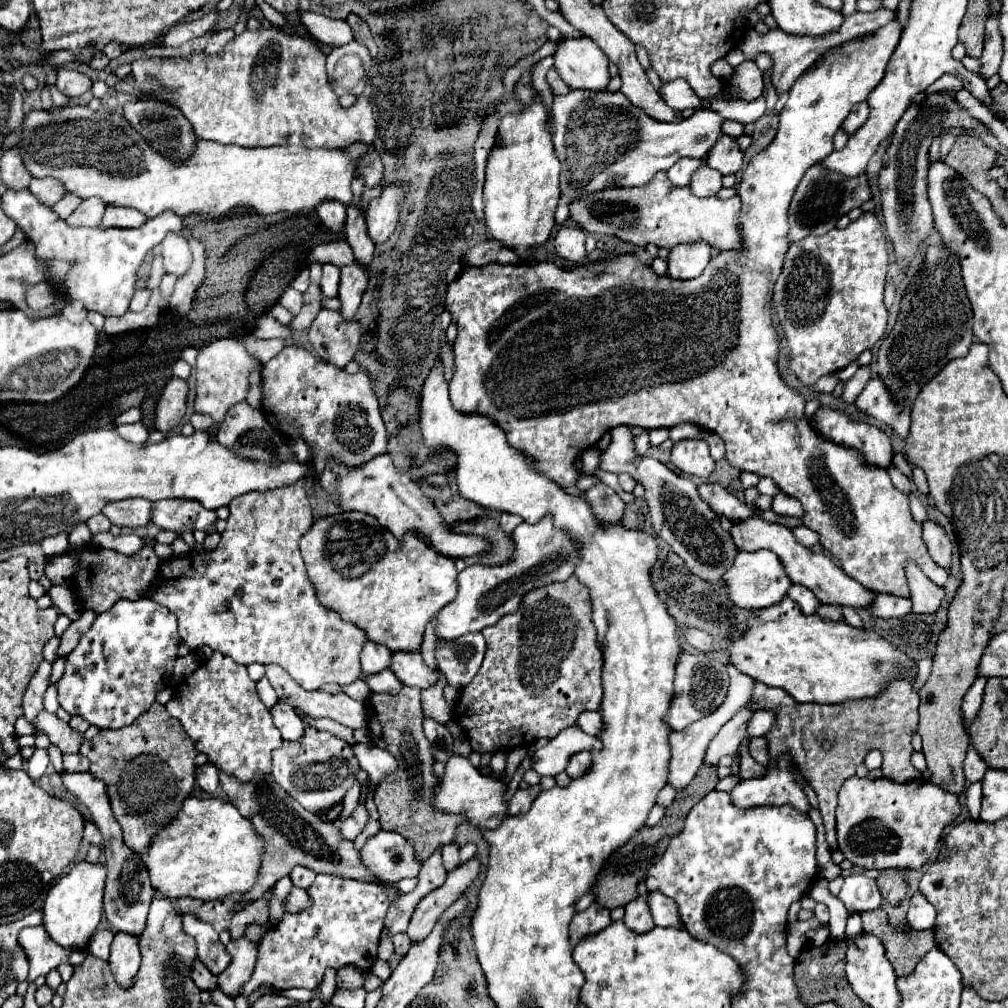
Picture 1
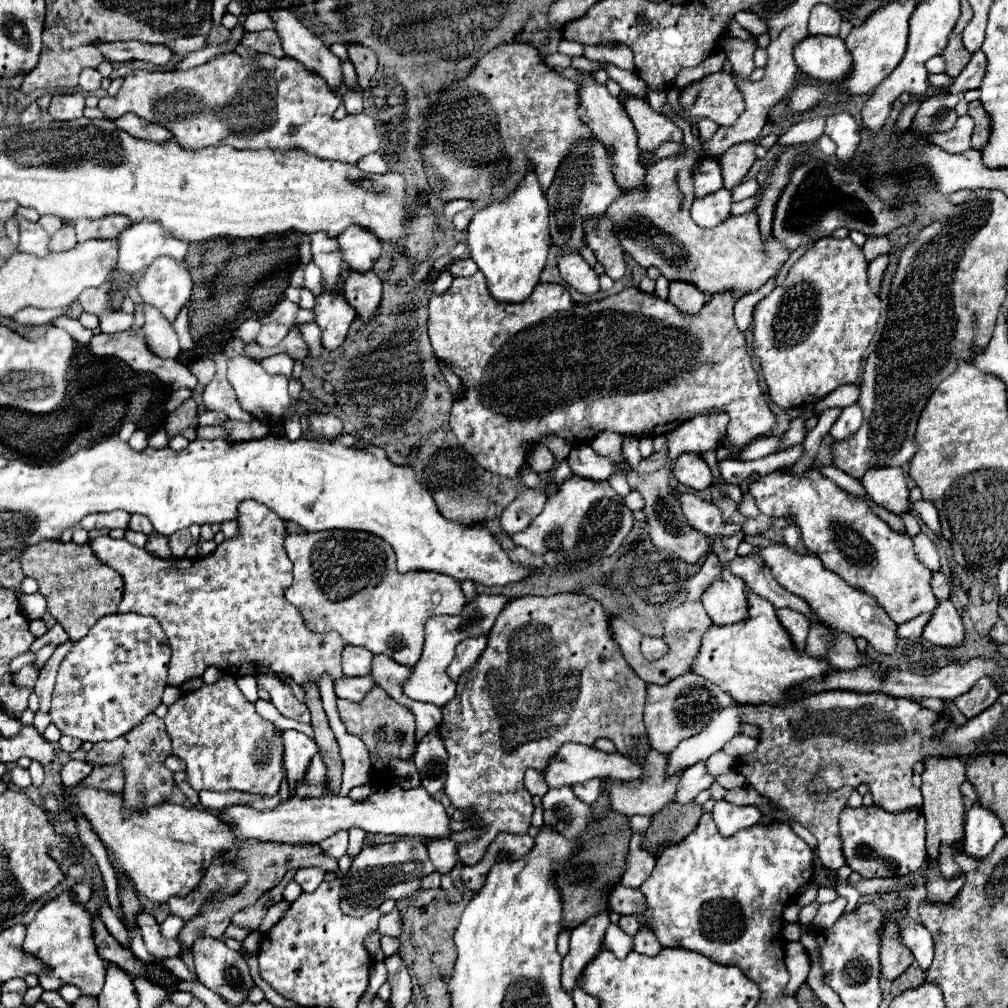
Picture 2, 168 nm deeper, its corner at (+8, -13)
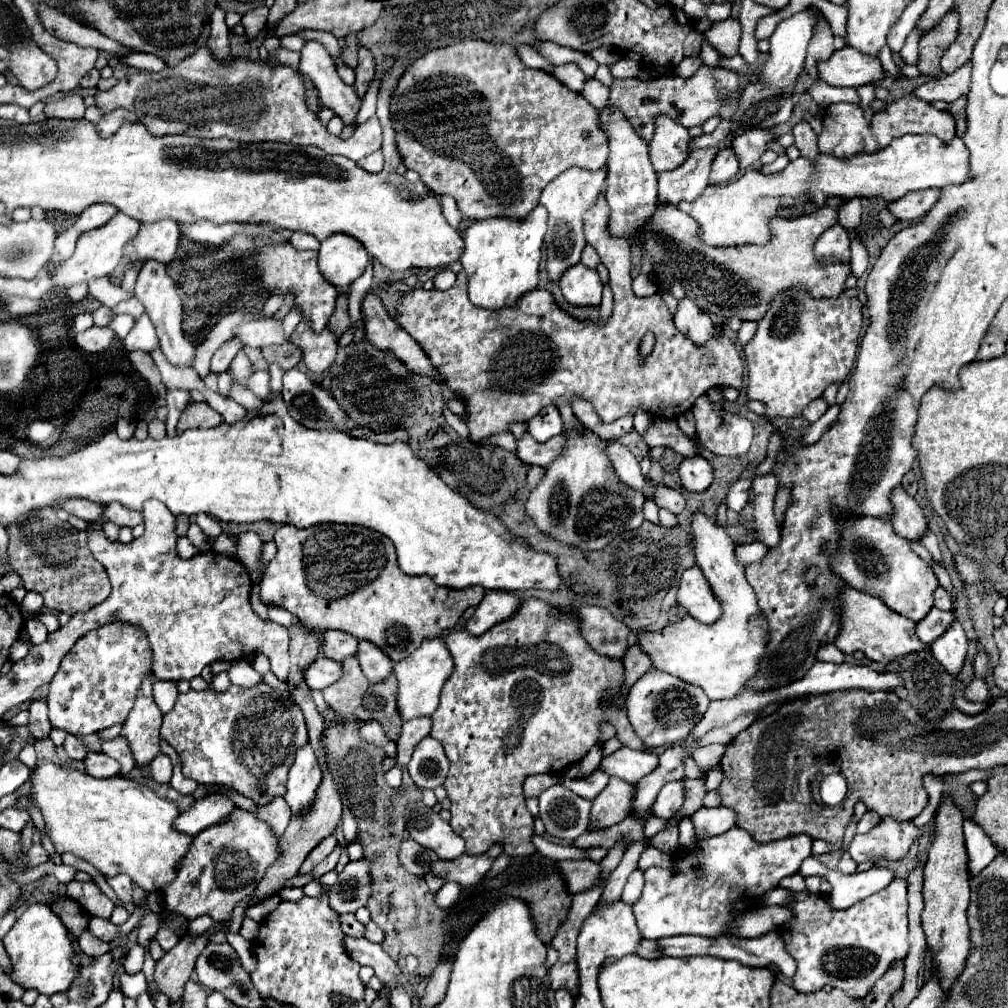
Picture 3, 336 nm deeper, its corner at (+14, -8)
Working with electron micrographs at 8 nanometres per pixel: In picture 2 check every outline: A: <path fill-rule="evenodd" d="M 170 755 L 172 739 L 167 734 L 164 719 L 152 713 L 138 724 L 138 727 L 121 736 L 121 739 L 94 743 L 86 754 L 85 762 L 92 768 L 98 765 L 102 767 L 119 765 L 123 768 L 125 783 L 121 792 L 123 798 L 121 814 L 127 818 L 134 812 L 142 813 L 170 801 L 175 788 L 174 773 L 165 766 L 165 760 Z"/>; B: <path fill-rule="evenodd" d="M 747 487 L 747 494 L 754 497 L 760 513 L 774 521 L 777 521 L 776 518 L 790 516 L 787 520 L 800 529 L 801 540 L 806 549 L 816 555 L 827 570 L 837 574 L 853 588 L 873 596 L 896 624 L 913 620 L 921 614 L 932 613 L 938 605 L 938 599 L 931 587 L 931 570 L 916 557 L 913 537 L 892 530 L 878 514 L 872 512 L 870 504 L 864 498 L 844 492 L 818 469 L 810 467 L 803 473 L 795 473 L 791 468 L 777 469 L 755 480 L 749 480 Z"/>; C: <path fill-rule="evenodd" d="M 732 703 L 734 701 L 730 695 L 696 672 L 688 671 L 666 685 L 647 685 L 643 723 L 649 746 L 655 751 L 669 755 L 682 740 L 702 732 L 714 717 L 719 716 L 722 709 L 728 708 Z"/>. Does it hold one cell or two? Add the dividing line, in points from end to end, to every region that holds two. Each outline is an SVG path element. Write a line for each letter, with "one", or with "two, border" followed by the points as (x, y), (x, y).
A: one
B: one
C: one

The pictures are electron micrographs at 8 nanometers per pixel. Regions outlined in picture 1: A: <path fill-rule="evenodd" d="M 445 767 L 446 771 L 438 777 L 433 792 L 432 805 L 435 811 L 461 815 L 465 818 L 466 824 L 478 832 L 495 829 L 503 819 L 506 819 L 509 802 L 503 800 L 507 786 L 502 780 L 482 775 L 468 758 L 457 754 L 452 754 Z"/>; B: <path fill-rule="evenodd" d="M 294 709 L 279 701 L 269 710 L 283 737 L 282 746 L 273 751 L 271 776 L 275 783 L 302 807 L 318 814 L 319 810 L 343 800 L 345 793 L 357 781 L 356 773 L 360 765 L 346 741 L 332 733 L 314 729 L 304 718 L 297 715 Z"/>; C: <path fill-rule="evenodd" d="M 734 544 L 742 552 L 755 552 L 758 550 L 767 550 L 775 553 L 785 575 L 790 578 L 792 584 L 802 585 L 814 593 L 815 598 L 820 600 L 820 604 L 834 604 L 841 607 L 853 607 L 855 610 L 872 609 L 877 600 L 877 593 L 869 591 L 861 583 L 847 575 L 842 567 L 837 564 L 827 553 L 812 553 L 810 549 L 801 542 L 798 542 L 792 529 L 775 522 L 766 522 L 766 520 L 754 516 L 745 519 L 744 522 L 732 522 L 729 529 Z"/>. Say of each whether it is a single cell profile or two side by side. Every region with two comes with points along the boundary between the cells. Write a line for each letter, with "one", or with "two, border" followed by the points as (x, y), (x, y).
A: one
B: two, border (306, 723), (304, 734), (299, 739), (283, 740)
C: one

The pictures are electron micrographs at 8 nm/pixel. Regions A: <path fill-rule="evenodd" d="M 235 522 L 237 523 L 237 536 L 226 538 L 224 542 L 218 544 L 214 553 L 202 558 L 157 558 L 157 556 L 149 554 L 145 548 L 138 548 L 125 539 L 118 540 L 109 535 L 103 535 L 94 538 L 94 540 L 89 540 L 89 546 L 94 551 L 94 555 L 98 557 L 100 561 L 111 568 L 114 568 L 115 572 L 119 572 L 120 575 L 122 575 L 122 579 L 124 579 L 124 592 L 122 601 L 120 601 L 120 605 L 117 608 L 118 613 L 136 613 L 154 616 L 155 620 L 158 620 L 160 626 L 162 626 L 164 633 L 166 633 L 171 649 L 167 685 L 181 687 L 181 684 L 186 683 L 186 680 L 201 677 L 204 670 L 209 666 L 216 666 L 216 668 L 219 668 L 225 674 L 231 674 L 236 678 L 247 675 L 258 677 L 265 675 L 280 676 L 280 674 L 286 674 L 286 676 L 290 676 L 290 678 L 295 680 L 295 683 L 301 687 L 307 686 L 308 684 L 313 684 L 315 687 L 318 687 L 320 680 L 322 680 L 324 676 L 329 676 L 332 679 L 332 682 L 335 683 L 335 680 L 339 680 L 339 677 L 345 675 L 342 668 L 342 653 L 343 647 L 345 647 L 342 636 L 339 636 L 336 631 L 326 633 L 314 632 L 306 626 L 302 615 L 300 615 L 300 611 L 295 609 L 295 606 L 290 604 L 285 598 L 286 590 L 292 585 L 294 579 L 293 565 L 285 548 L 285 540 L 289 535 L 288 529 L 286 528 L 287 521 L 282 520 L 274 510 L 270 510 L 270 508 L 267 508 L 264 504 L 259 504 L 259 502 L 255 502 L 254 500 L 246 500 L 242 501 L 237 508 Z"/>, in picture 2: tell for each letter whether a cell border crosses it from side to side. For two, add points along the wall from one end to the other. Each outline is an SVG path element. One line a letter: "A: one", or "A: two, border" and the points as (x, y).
A: one

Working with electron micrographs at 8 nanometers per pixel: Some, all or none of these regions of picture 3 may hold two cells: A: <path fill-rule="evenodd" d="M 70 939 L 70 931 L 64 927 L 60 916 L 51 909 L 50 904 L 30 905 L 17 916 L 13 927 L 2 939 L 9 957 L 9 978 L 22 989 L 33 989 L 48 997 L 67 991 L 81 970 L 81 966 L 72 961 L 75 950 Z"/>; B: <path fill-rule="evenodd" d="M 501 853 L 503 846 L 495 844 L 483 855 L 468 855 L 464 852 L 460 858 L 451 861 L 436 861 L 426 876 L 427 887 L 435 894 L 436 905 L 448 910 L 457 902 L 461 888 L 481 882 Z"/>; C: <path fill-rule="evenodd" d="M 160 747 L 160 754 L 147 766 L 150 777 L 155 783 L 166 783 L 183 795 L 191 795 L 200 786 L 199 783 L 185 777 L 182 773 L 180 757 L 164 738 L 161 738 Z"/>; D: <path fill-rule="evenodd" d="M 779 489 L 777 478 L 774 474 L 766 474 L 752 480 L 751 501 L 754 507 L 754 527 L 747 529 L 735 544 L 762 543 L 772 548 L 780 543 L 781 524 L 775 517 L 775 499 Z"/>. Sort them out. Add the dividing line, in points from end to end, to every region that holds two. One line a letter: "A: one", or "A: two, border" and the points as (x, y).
A: one
B: two, border (461, 887), (455, 882), (449, 881), (435, 894)
C: two, border (160, 752), (165, 754), (171, 762), (172, 773), (168, 781), (169, 783)
D: one

